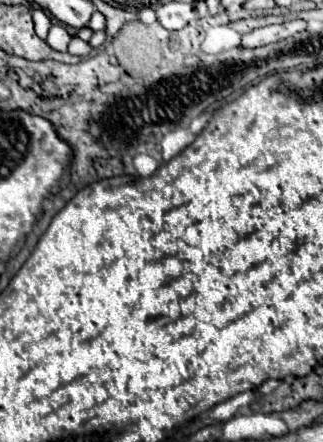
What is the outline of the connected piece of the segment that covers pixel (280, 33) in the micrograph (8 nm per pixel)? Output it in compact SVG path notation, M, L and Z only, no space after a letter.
M289 20L289 22L283 22L283 24L273 24L273 26L265 26L265 28L257 28L249 34L243 36L243 46L263 46L263 44L269 44L269 42L279 42L279 40L285 40L285 38L291 38L295 36L297 32L303 32L307 28L307 22L305 20Z

